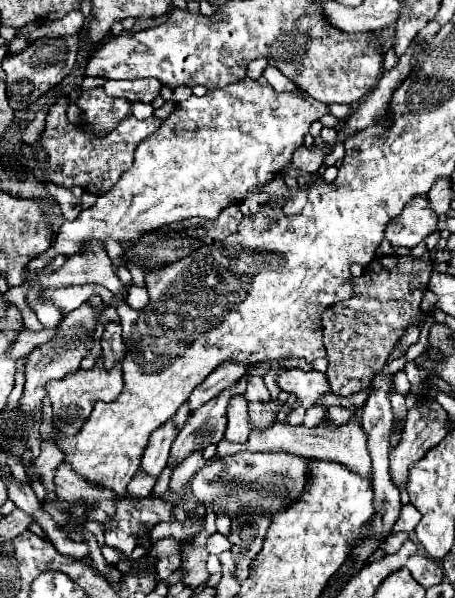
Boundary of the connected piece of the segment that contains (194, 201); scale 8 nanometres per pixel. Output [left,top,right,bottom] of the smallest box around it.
[29,77,329,273]

